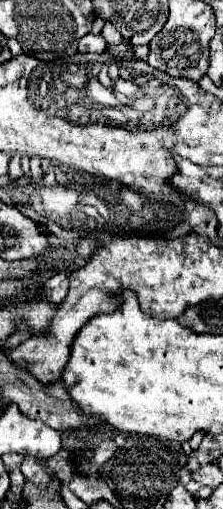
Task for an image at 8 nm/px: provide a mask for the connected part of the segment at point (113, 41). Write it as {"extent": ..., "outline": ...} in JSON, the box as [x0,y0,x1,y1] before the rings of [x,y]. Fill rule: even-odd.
{"extent":[101,23,123,45],"outline":[[[105,23],[103,31],[101,31],[103,39],[109,43],[109,45],[119,45],[123,39],[121,39],[121,33],[117,31],[117,27],[111,27],[111,23]]]}

